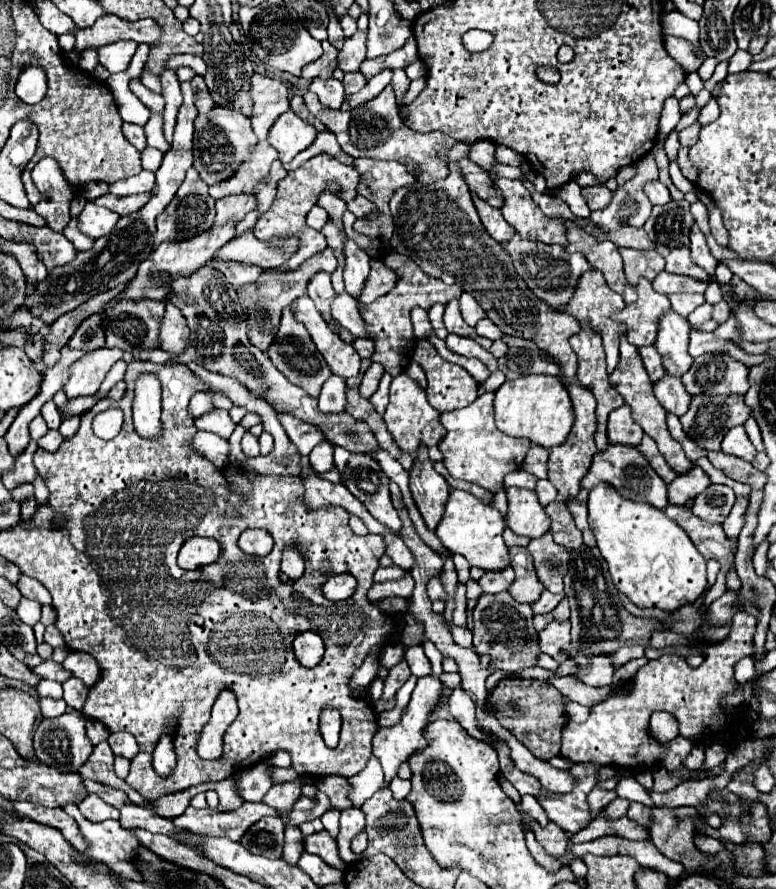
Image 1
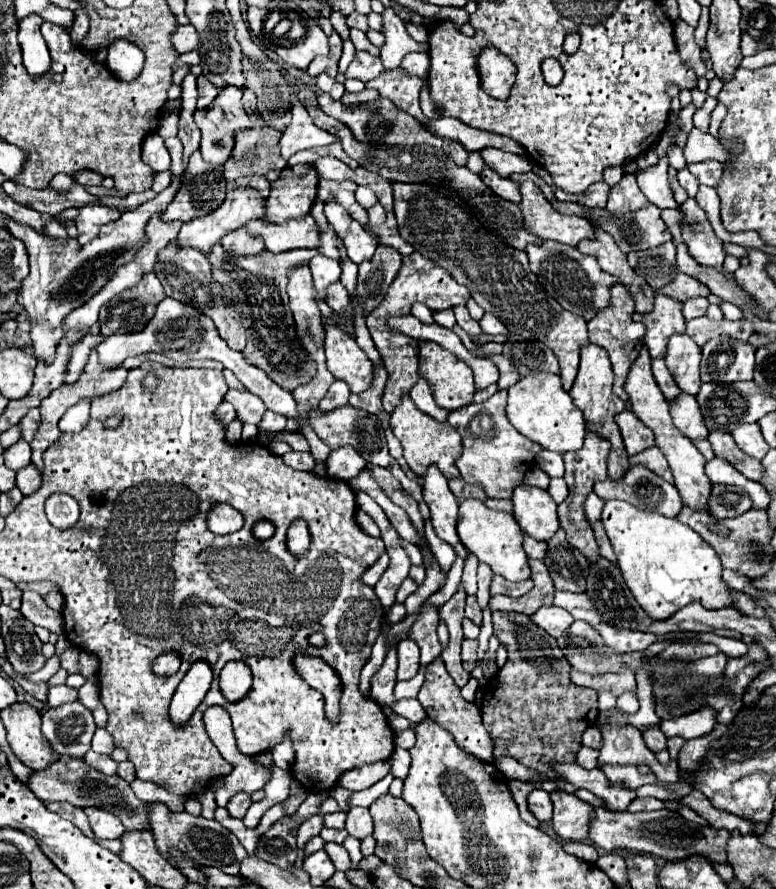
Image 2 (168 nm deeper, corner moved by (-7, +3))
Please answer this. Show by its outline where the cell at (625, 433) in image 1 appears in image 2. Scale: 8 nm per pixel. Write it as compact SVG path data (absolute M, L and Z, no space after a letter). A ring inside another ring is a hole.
M625 409L619 415L615 415L615 421L621 429L625 449L629 455L635 455L635 453L655 445L653 443L653 431L649 431L649 427L643 421L639 421L631 409Z

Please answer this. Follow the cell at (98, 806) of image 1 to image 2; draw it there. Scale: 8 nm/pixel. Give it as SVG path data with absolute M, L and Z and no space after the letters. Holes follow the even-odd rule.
M85 807L85 813L97 839L119 839L125 831L121 819L115 813L107 813L99 807Z

